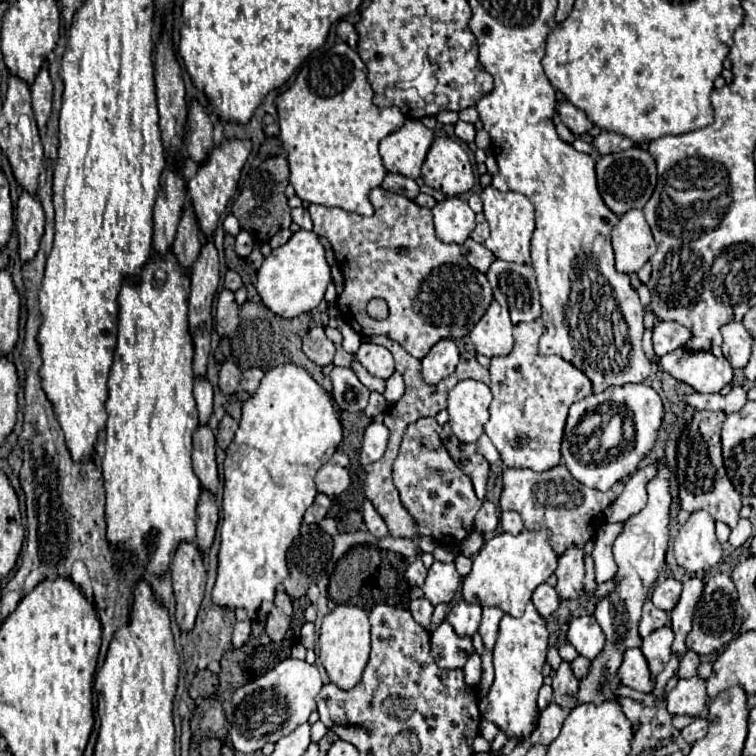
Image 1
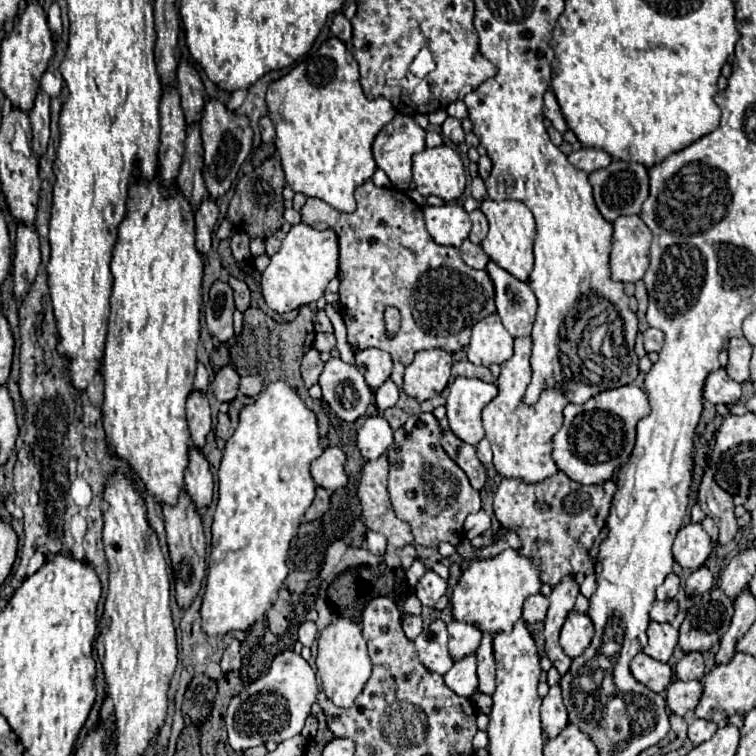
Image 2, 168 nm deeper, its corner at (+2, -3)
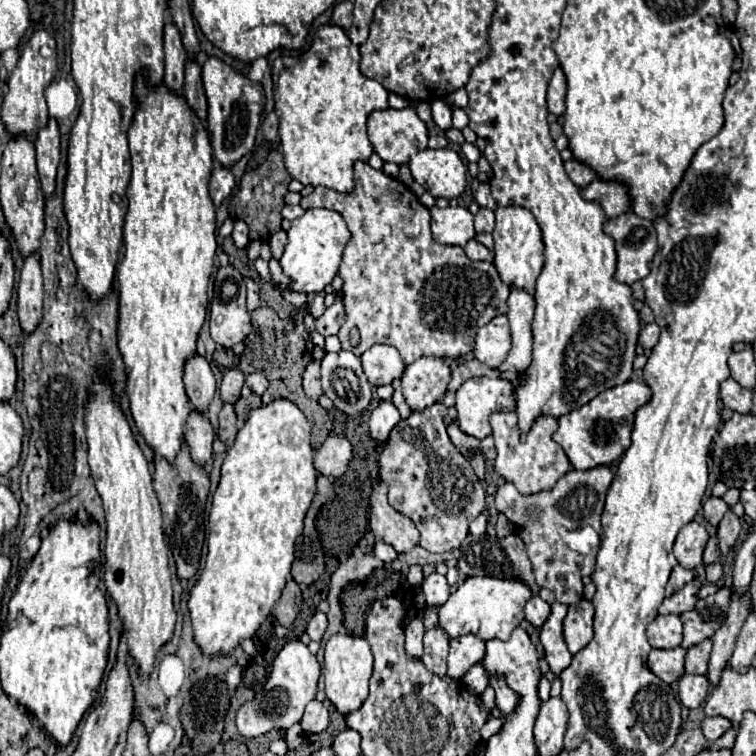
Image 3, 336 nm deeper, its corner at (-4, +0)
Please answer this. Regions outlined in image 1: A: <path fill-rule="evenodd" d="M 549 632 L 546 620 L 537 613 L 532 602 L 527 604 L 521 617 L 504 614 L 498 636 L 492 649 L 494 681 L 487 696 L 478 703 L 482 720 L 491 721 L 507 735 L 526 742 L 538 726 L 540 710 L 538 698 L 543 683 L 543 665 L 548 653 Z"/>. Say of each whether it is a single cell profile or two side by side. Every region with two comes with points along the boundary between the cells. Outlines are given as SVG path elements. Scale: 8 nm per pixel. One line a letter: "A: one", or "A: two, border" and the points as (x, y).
A: one

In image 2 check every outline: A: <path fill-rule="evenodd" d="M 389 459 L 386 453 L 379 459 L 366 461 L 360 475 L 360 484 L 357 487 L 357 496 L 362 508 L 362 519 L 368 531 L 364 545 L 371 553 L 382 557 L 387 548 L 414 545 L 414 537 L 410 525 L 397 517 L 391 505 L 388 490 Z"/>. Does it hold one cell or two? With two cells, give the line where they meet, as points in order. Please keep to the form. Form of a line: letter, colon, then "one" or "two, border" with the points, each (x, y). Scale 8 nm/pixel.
A: two, border (368, 530), (379, 531), (386, 539), (389, 547)

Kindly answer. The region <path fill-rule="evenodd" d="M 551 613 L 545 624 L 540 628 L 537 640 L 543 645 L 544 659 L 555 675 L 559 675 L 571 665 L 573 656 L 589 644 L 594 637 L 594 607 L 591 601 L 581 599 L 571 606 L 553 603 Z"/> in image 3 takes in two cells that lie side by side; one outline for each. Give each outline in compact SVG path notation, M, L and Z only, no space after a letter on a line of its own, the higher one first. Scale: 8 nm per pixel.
M581 599L568 606L563 620L565 644L574 656L589 644L594 637L594 607L591 601Z
M553 603L551 613L545 624L540 628L537 640L543 645L544 659L555 675L559 675L571 665L573 654L565 644L563 635L563 620L567 615L568 605Z

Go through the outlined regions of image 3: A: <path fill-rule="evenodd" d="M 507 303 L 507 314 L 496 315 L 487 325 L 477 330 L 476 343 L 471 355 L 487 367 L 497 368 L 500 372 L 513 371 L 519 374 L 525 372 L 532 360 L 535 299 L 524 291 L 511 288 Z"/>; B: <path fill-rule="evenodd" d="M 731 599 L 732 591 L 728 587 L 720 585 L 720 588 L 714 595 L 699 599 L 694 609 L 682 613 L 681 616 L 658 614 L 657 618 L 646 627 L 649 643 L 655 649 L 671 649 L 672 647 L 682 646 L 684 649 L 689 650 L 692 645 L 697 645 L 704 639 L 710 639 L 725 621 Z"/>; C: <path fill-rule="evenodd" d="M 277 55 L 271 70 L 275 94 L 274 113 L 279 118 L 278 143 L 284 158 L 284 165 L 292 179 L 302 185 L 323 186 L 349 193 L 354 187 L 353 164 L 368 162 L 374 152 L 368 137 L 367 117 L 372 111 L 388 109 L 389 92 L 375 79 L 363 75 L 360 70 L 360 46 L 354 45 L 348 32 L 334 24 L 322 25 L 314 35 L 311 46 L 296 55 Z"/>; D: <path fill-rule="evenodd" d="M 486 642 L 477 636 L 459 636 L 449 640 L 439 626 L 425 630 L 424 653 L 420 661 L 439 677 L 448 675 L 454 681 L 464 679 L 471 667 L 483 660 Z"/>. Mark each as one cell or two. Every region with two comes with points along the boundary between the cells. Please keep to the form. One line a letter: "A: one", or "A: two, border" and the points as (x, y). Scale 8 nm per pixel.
A: two, border (506, 314), (511, 346), (504, 360), (495, 367)
B: two, border (680, 616), (682, 624), (681, 645)
C: one
D: two, border (450, 640), (446, 657), (446, 673)

